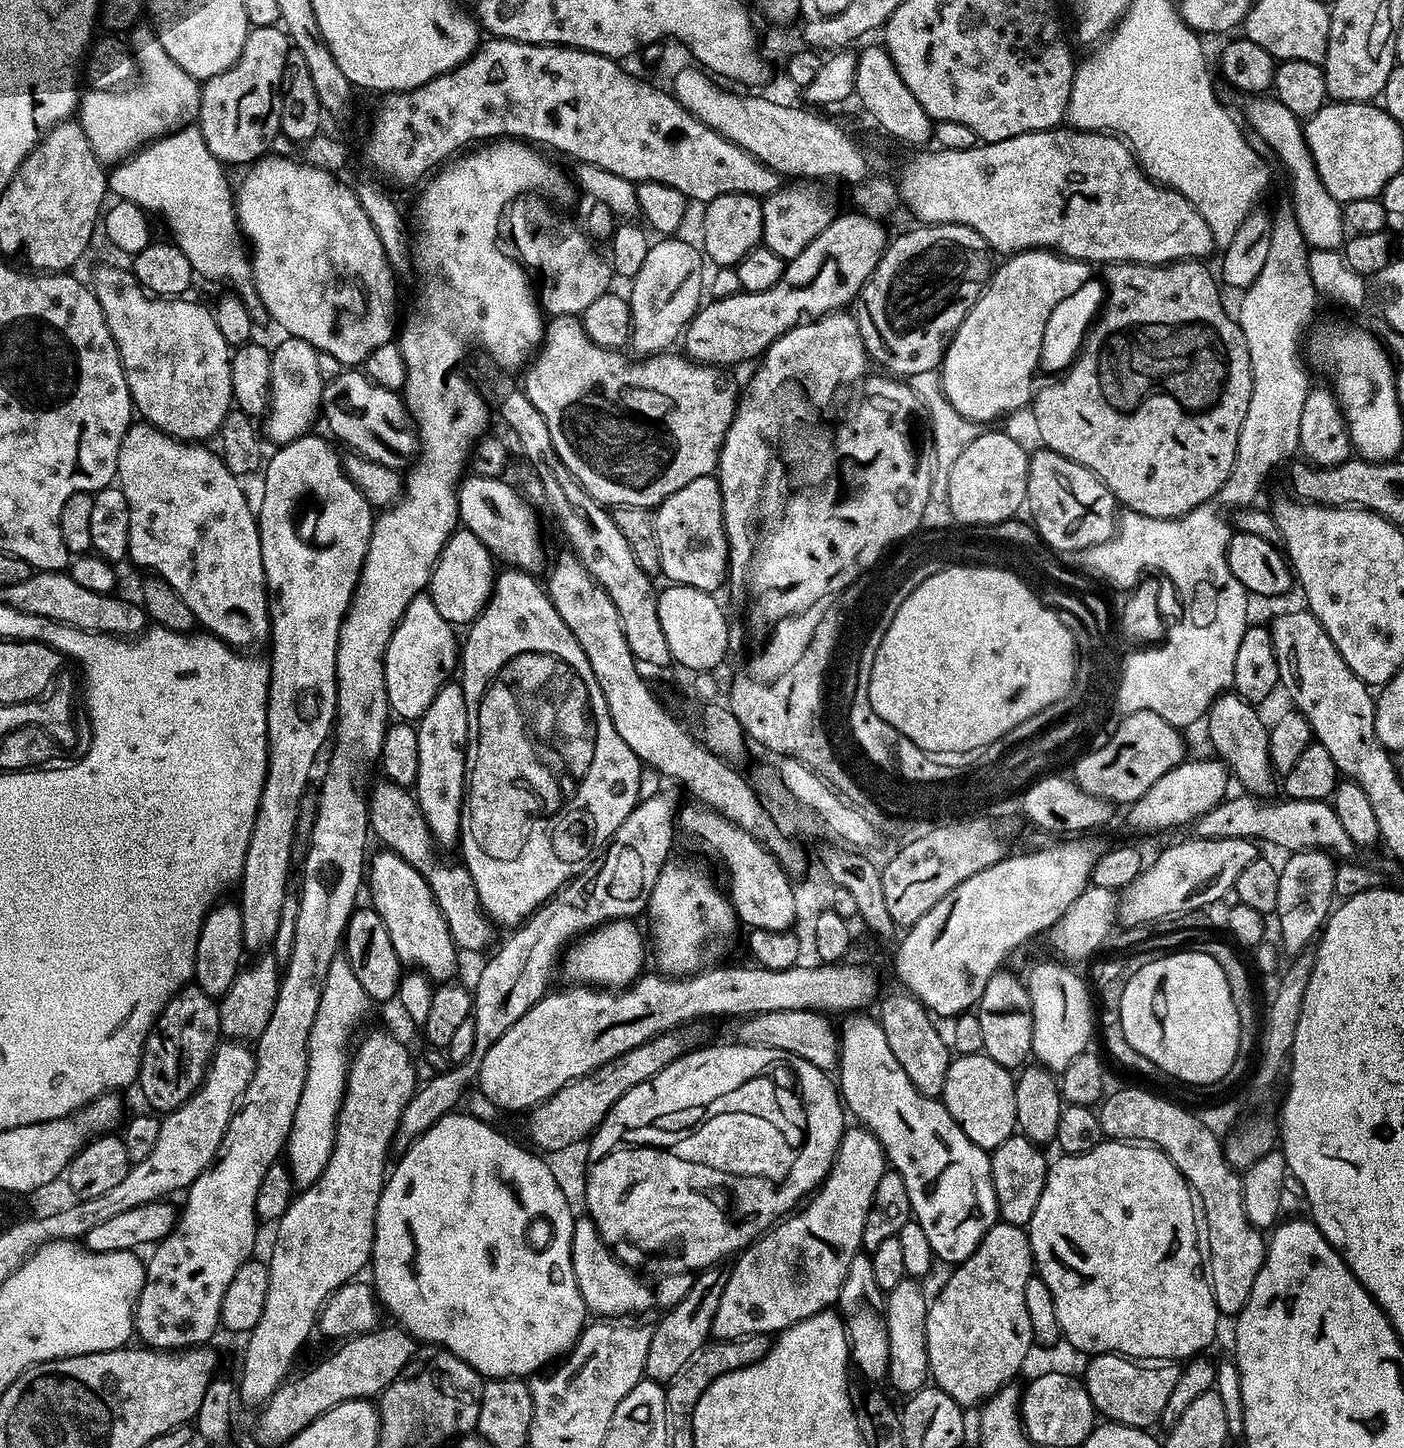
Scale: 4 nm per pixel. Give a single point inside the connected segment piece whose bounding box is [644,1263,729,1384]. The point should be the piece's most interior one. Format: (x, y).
(686, 1327)

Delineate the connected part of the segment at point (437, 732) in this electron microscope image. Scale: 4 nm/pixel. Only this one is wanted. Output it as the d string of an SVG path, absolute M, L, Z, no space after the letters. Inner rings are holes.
M449 682L438 690L434 702L424 711L418 734L418 778L414 795L428 823L433 840L441 849L457 847L460 838L460 809L464 806L464 754L468 746L466 698L459 683Z

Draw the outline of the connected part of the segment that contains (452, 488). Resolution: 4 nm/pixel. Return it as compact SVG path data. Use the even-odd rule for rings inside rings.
M504 138L499 142L489 143L485 148L488 149L470 156L461 155L457 164L449 163L440 170L445 172L437 171L423 185L424 193L416 204L420 241L417 244L415 241L414 244L414 260L418 265L418 272L420 268L421 276L420 309L417 310L416 316L409 318L405 328L403 325L398 343L402 358L406 358L407 364L402 399L418 433L418 444L422 449L422 460L424 456L425 464L417 463L407 473L409 476L406 476L406 494L401 495L392 507L383 509L375 517L370 536L372 545L366 550L356 593L352 596L352 604L340 627L336 655L337 717L334 725L334 740L340 745L333 750L328 773L320 784L316 817L312 820L312 845L304 856L304 881L298 888L300 909L294 931L293 949L288 963L282 968L274 1014L270 1014L266 1030L262 1030L260 1039L254 1044L254 1074L246 1090L240 1095L240 1102L226 1126L226 1134L222 1134L222 1142L218 1142L214 1158L186 1190L183 1197L184 1208L182 1204L176 1217L176 1229L155 1245L156 1256L147 1257L146 1260L144 1285L135 1306L134 1332L137 1337L140 1335L144 1339L141 1341L147 1347L157 1350L183 1350L207 1345L216 1328L221 1327L220 1307L226 1294L226 1286L234 1282L234 1274L238 1274L241 1266L252 1259L258 1225L258 1186L262 1186L262 1178L268 1167L277 1163L285 1151L294 1122L294 1110L298 1110L298 1098L302 1098L300 1088L306 1086L308 1039L314 1026L316 1007L322 998L324 976L330 970L330 962L337 959L344 929L348 927L348 919L352 917L358 904L356 895L362 892L362 885L366 880L364 847L367 846L368 840L370 841L368 775L371 774L372 768L374 772L377 767L382 738L390 723L384 669L386 646L402 614L408 609L408 603L427 589L432 568L442 554L444 544L461 523L458 491L460 481L469 467L472 449L476 447L477 440L489 431L488 404L484 401L483 394L459 372L460 363L467 358L471 348L481 348L500 370L520 367L523 369L535 357L546 331L546 316L542 311L537 289L534 284L532 288L532 280L527 276L529 273L525 265L519 259L511 260L500 249L496 239L500 236L500 219L506 216L506 209L513 202L529 194L539 194L549 201L561 200L562 203L568 204L572 200L574 184L569 173L567 176L558 165L551 164L544 156L539 156L535 147L519 139Z

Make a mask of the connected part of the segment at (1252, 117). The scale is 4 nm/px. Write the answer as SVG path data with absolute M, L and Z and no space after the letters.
M1264 96L1255 97L1246 108L1246 118L1253 130L1272 148L1275 154L1286 164L1292 184L1292 215L1298 222L1300 233L1305 243L1317 251L1335 251L1343 245L1346 236L1346 225L1341 203L1333 198L1314 166L1313 156L1305 144L1304 129L1301 119L1279 100Z

